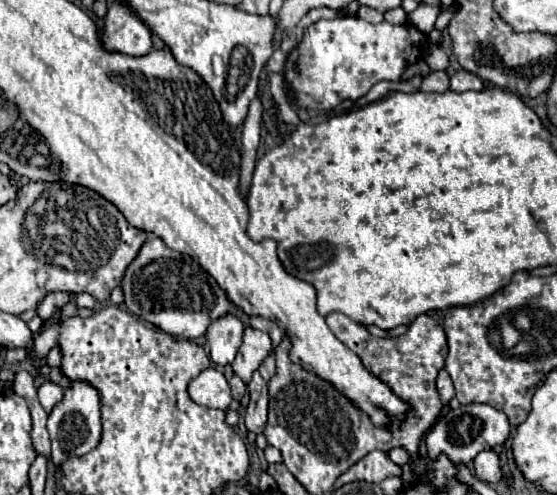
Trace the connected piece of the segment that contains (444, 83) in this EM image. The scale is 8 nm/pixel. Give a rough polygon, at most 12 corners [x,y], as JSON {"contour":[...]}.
{"contour":[[433,72],[423,78],[423,92],[447,92],[447,72]]}

